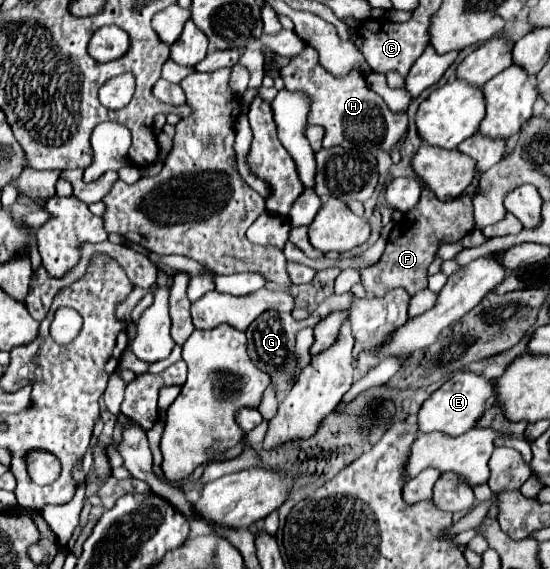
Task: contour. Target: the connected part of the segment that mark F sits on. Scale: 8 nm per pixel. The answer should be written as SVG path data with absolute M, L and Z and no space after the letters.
M424 187L416 209L404 213L402 221L398 221L392 229L386 251L380 257L380 261L376 265L370 265L368 269L360 269L364 289L374 293L376 297L382 297L396 287L406 289L410 295L426 289L426 271L432 263L434 253L438 251L438 245L454 243L474 227L472 195L474 193L462 195L452 201L438 201L436 195Z

